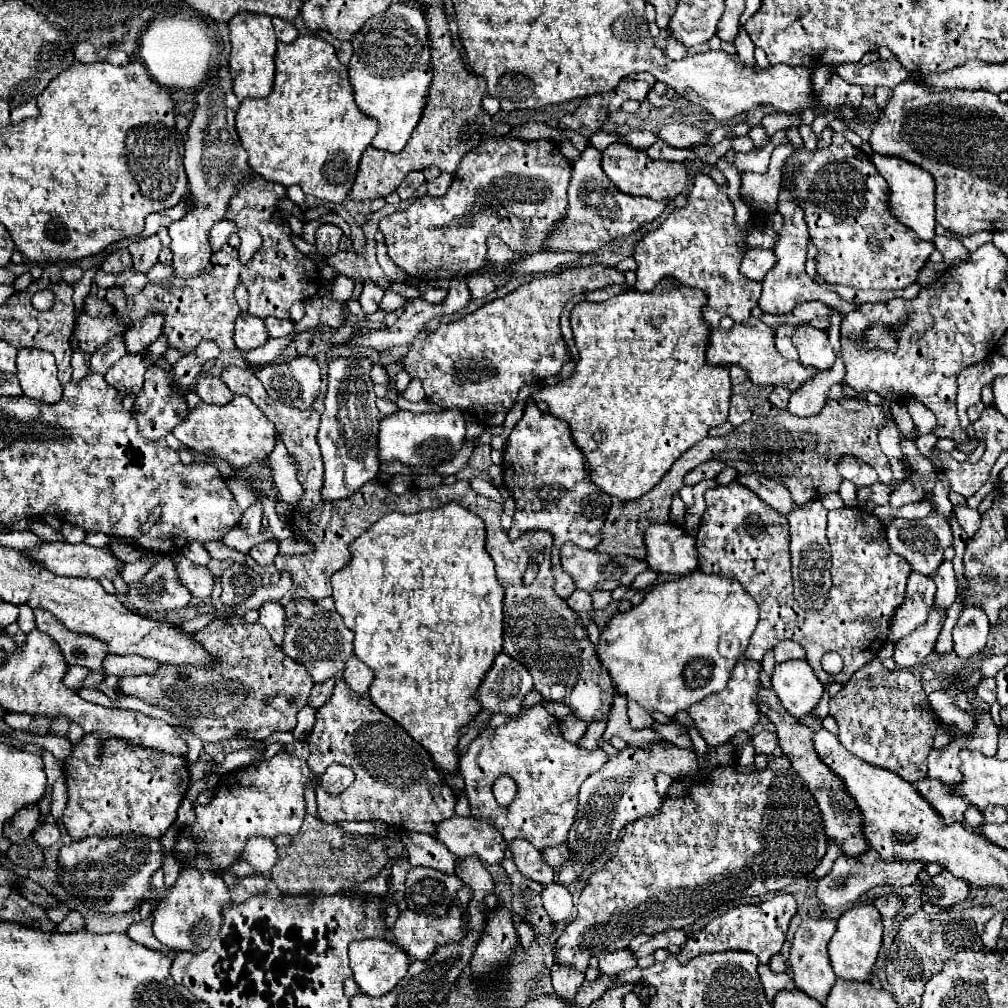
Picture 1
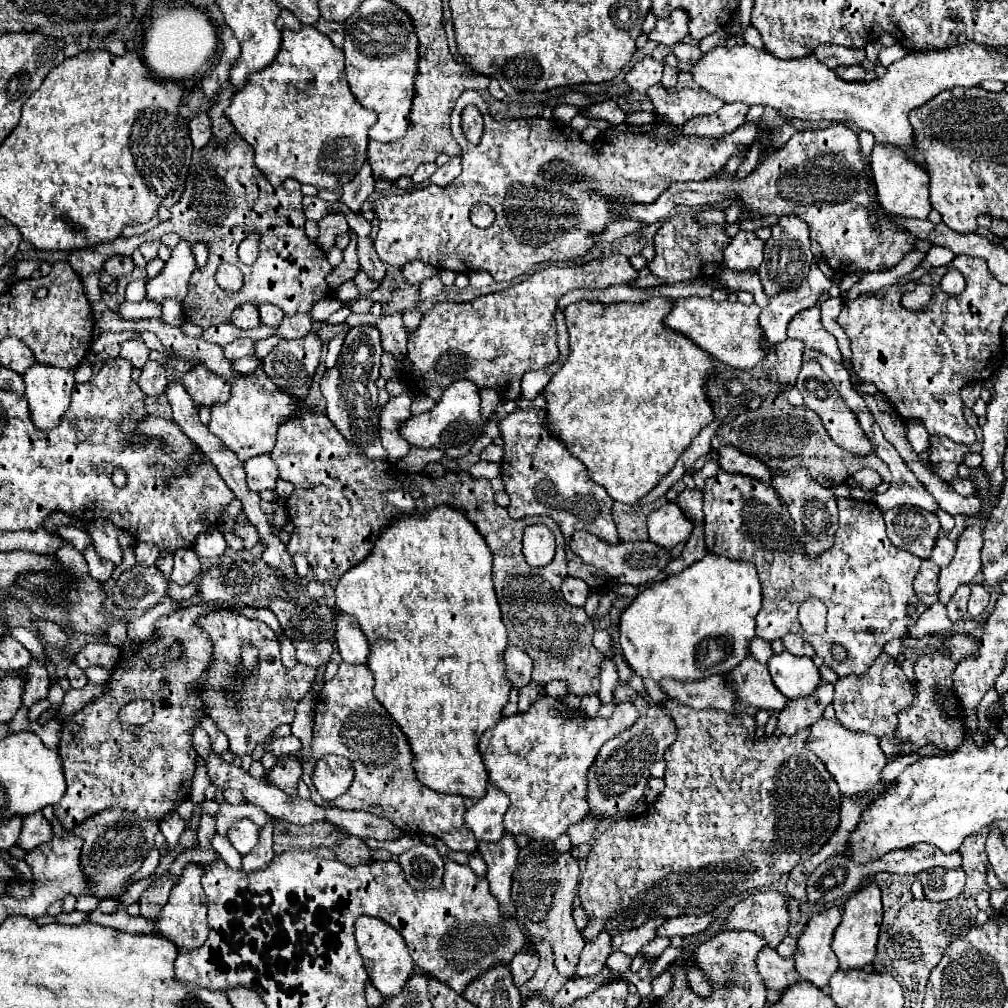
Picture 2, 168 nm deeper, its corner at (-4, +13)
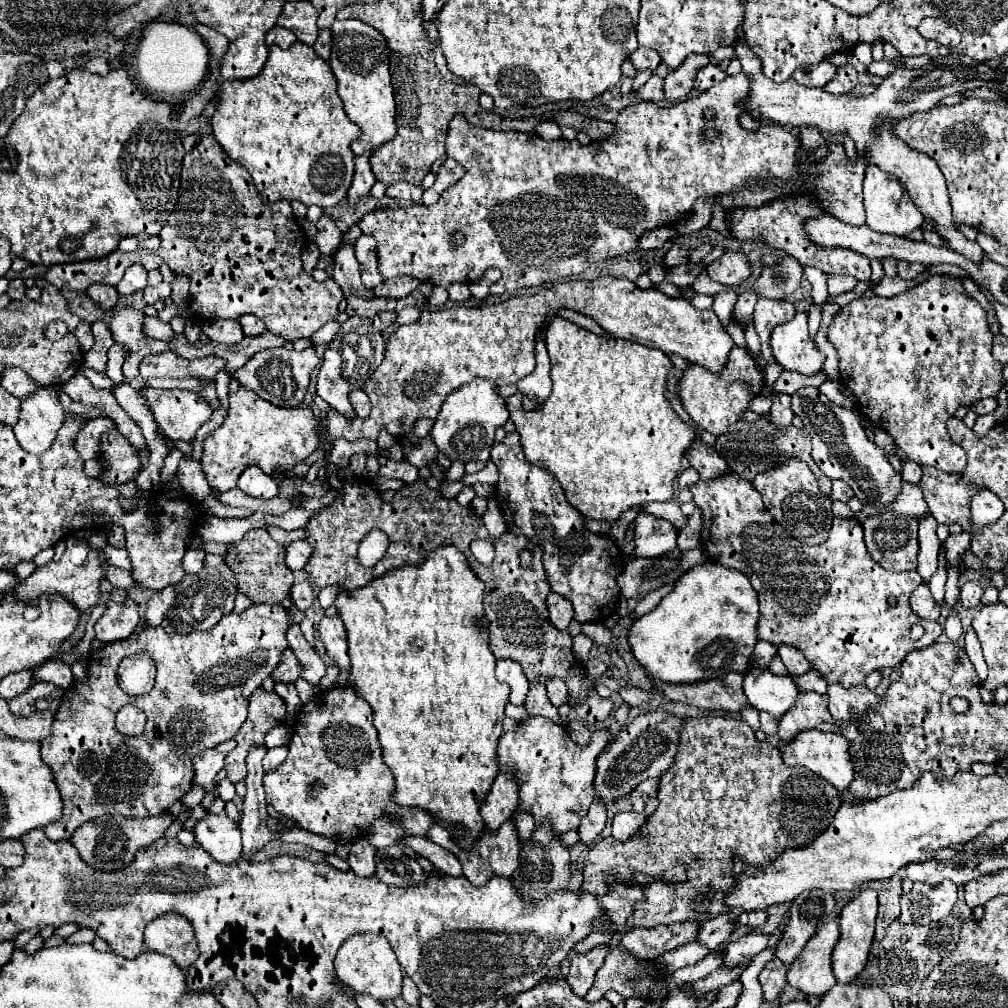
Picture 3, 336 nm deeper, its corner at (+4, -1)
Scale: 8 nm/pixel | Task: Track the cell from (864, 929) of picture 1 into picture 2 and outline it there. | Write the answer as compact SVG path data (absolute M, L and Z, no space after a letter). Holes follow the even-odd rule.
M869 884L867 888L851 894L851 898L845 902L843 908L843 920L835 930L833 938L833 952L839 958L839 968L865 968L873 962L877 954L877 938L883 918L883 906L881 906L881 892L875 884Z

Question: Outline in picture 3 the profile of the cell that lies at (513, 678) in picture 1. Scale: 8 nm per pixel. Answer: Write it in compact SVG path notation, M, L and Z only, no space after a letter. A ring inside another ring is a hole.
M507 658L497 660L497 678L501 682L507 682L511 688L509 694L509 702L511 704L523 704L525 696L529 692L529 682L521 670L521 666L517 662L511 662Z

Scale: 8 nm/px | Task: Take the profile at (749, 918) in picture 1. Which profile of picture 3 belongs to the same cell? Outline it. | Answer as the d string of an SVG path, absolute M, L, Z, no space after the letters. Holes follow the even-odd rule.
M751 910L751 912L741 912L741 924L743 926L763 926L767 920L767 912L765 910Z

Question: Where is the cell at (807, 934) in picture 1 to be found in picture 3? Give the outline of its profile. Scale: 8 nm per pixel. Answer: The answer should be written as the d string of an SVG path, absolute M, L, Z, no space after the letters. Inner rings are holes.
M825 922L791 964L787 982L805 994L823 996L837 982L831 972L831 952L837 940L839 924Z

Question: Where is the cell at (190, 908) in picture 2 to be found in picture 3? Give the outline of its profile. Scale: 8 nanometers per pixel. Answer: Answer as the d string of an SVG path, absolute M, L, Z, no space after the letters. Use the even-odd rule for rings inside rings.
M165 914L165 918L153 920L145 928L145 946L151 952L173 958L181 970L187 970L199 958L193 926L185 918L177 918L177 914Z

